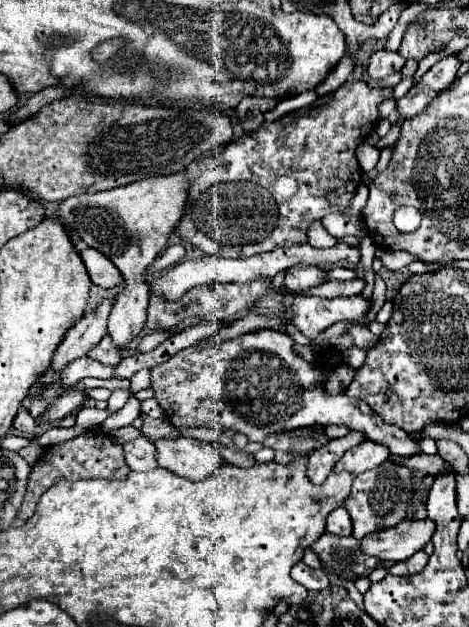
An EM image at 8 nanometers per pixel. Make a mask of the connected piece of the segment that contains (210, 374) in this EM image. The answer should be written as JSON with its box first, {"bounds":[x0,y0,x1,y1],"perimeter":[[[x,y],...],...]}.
{"bounds":[151,330,419,456],"perimeter":[[[257,330],[251,334],[243,334],[231,342],[223,342],[217,346],[191,346],[181,352],[177,352],[171,360],[155,366],[151,370],[151,388],[155,392],[157,402],[165,410],[167,420],[175,428],[227,428],[233,432],[241,432],[249,438],[249,442],[263,442],[269,434],[279,434],[285,430],[311,426],[311,424],[337,424],[347,426],[349,430],[357,430],[365,434],[367,440],[373,440],[377,444],[383,444],[389,448],[391,454],[397,456],[413,456],[419,454],[419,444],[413,444],[409,440],[407,432],[401,428],[393,428],[377,416],[367,402],[349,398],[345,394],[339,396],[327,396],[323,388],[323,376],[321,368],[313,362],[307,362],[295,352],[295,342],[289,334],[277,332],[277,330]]]}

